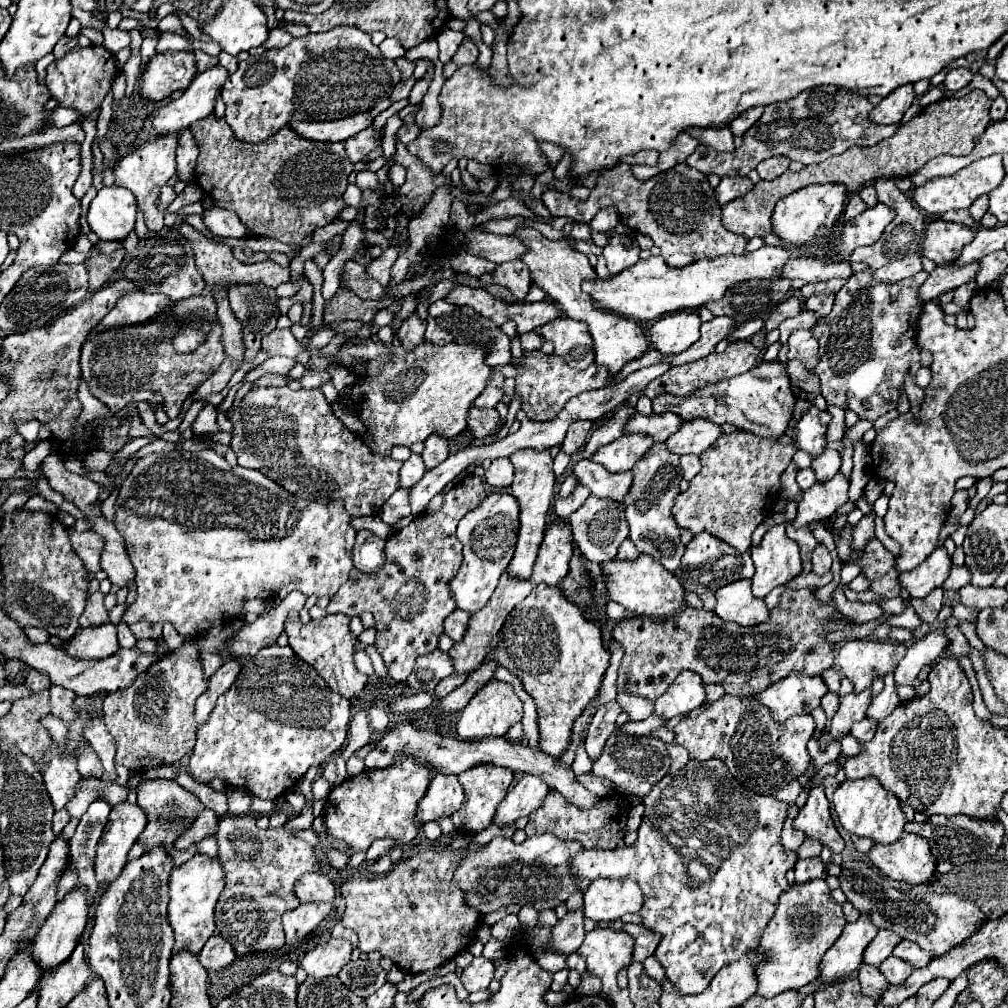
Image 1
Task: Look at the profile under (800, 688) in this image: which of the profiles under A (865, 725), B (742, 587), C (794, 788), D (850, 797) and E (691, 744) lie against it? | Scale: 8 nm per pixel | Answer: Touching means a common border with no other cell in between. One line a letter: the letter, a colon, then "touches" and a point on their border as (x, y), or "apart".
A: apart
B: apart
C: apart
D: apart
E: touches (772, 714)

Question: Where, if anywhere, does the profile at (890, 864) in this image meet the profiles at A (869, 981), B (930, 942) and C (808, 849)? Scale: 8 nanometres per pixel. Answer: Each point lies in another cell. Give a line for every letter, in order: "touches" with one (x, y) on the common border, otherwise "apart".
A: apart
B: touches (883, 874)
C: apart

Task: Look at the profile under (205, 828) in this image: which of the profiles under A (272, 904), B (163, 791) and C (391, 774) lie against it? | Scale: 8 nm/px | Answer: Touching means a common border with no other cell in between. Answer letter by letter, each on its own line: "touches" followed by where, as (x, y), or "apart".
A: touches (217, 827)
B: touches (188, 828)
C: apart

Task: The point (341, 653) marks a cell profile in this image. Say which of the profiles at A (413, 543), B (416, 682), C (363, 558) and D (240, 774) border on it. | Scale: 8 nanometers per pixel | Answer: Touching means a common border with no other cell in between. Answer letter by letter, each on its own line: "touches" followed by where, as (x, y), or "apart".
A: touches (337, 613)
B: apart
C: apart
D: touches (317, 672)

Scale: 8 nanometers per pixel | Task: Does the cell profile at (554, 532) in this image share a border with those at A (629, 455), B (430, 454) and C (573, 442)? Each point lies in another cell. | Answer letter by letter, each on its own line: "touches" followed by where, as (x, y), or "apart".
A: apart
B: apart
C: apart

